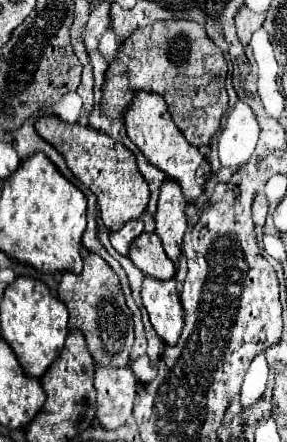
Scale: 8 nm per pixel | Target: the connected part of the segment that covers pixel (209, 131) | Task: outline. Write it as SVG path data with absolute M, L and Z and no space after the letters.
M155 21L133 31L107 67L101 87L101 113L111 121L125 121L127 107L139 91L161 95L169 107L175 125L191 145L207 149L219 133L221 119L229 109L225 91L227 61L221 49L211 41L205 27L197 21Z

